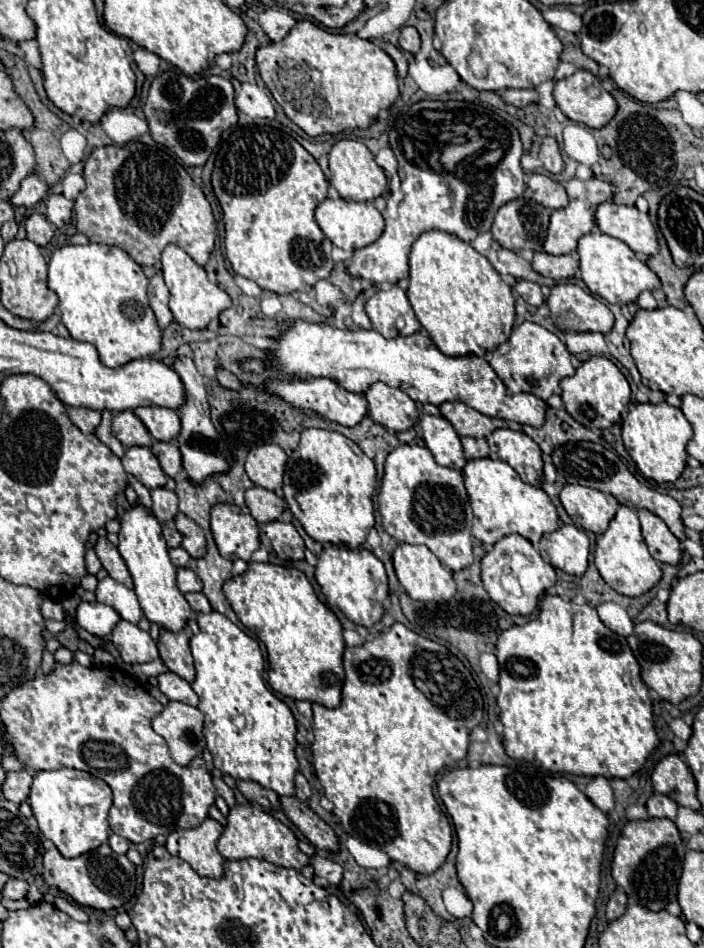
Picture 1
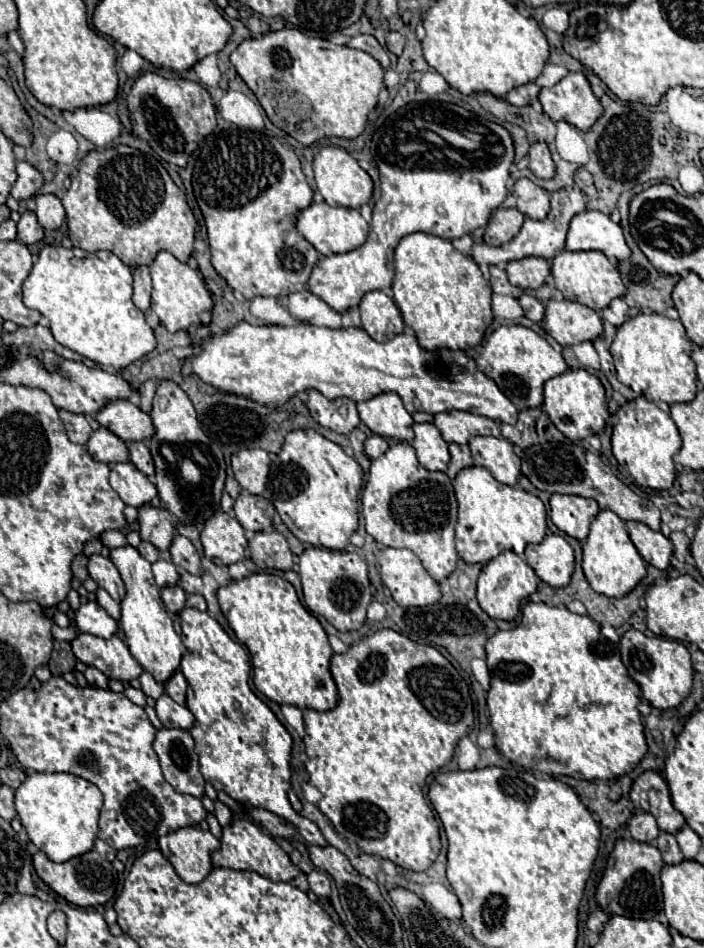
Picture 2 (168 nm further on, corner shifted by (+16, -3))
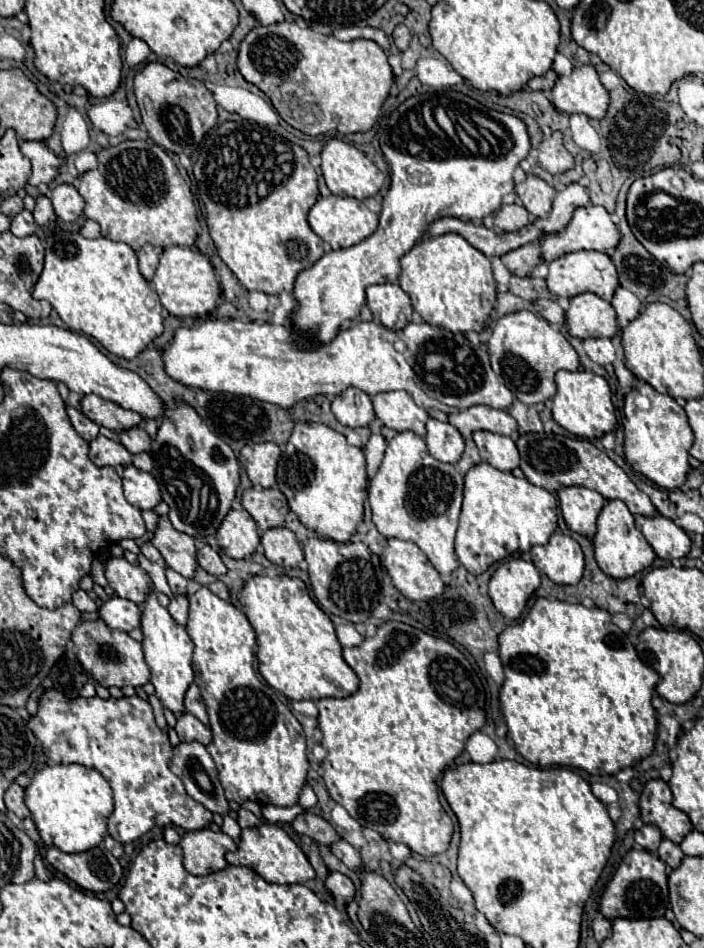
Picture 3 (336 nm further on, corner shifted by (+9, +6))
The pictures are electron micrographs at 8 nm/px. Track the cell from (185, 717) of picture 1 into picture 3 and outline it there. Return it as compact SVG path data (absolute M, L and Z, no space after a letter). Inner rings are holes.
M179 742L173 748L173 758L169 766L183 780L185 790L191 798L207 806L207 810L211 812L229 812L227 798L215 776L215 762L201 742Z

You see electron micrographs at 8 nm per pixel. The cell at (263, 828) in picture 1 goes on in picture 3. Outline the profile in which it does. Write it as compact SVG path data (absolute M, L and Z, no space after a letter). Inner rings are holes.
M261 822L259 826L253 828L243 828L241 838L237 842L237 850L225 854L225 860L235 866L253 868L267 882L275 884L303 884L305 880L315 878L315 872L303 850L287 836L287 832L281 826L269 822Z

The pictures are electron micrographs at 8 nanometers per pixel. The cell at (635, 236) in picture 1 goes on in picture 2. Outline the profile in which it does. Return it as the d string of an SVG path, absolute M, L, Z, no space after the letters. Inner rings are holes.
M582 211L572 217L568 237L568 251L602 251L606 257L618 261L630 257L630 249L624 241L622 227L600 211Z

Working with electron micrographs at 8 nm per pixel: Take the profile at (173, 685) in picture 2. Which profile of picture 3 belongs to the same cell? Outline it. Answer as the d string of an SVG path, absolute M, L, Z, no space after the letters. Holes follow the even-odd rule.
M193 682L193 684L187 688L187 692L185 692L185 708L187 708L191 714L195 714L203 724L209 724L209 722L207 722L205 704L203 704L203 700L201 700L201 694L199 694L199 688L197 688L195 682Z

